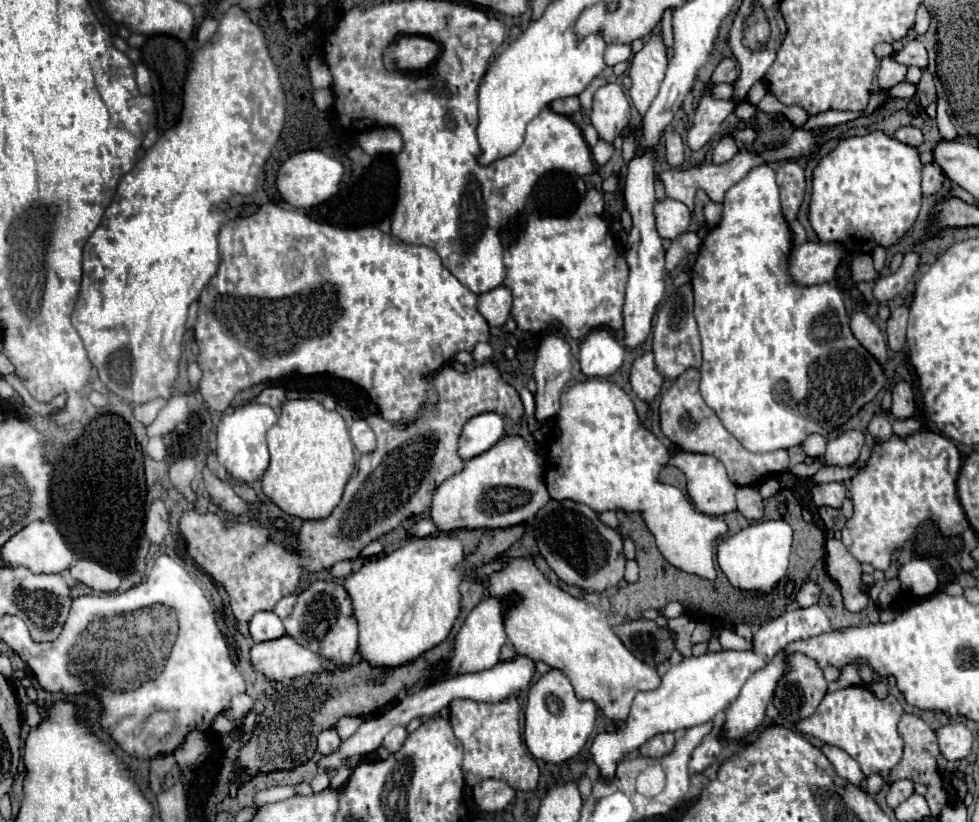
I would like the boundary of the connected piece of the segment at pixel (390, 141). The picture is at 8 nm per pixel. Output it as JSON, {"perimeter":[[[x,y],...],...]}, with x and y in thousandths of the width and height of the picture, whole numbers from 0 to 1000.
{"perimeter":[[[381,156],[377,163],[367,163],[365,175],[377,187],[408,187],[412,180],[408,161],[403,156]]]}

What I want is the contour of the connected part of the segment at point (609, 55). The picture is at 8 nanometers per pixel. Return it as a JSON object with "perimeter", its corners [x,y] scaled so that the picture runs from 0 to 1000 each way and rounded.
{"perimeter":[[[622,54],[618,63],[618,78],[628,80],[630,75],[640,75],[645,68],[645,56],[642,54]]]}

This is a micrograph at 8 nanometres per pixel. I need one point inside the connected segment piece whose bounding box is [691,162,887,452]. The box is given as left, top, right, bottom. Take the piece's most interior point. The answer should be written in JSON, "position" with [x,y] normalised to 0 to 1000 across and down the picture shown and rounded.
{"position":[783,417]}

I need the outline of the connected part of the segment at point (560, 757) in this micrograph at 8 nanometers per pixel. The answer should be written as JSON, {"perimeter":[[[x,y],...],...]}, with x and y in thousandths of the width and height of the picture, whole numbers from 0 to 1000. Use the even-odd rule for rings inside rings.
{"perimeter":[[[565,813],[555,820],[546,832],[540,837],[538,861],[536,861],[536,905],[544,922],[557,927],[577,927],[585,922],[600,903],[606,891],[610,873],[610,859],[604,852],[591,852],[581,825]]]}

